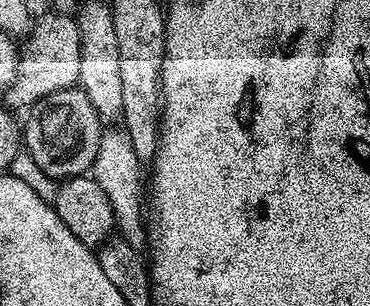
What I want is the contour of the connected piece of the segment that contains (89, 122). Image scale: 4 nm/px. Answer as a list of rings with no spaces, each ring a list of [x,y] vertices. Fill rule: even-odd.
[[[84,90],[51,92],[38,100],[28,114],[29,119],[23,122],[23,146],[47,176],[64,180],[84,175],[92,167],[99,152],[103,119]]]

